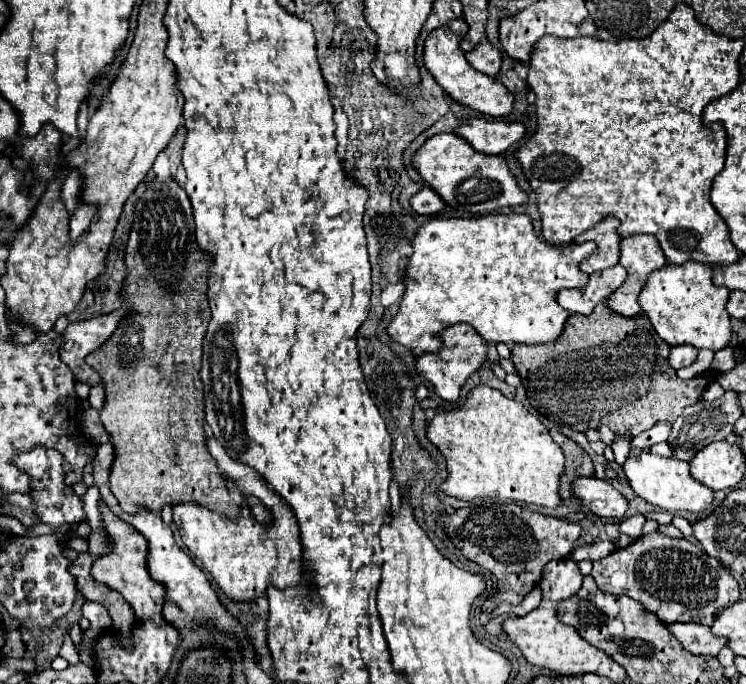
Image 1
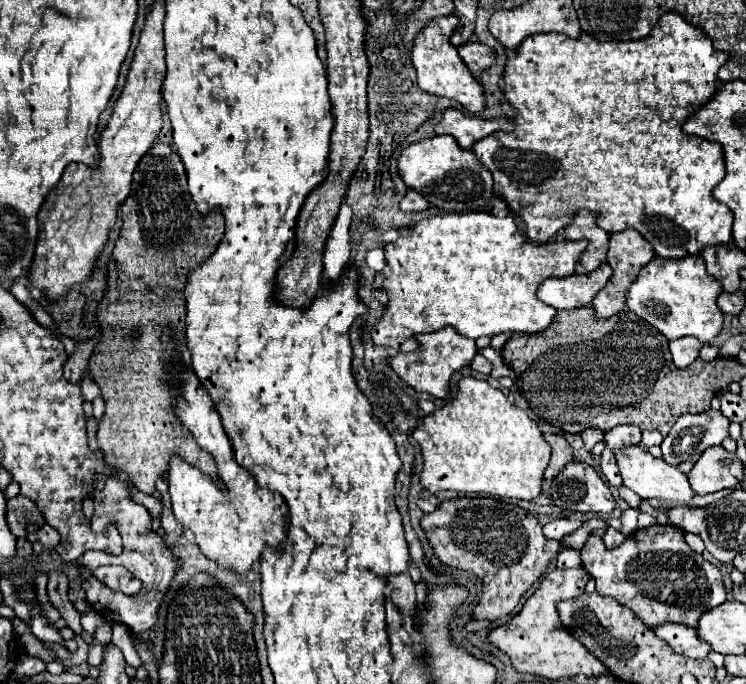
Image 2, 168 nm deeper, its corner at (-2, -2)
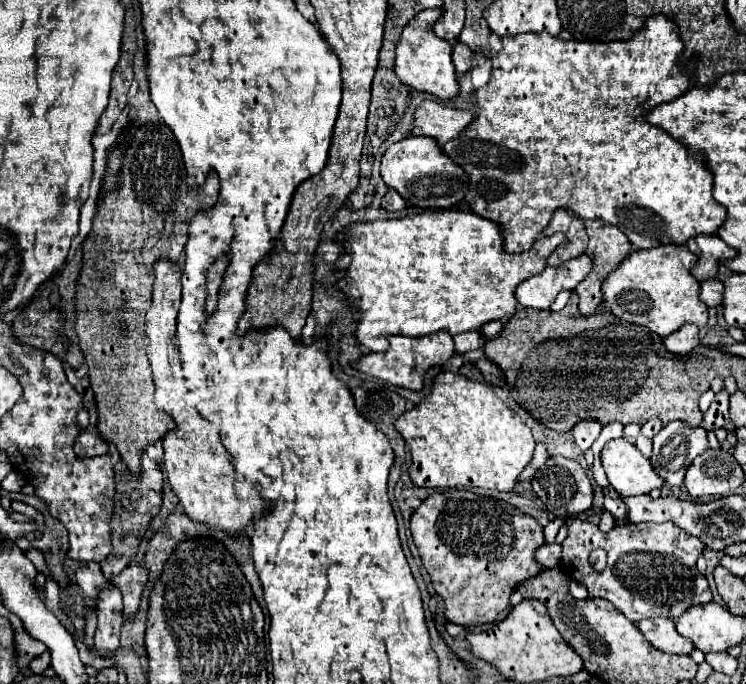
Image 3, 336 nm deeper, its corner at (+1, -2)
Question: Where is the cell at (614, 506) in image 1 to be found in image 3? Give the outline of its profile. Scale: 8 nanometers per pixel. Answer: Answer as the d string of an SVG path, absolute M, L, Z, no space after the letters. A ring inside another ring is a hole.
M551 456L541 470L537 470L537 474L531 480L533 492L543 500L545 508L549 512L553 512L559 518L567 518L571 514L581 514L593 508L593 484L587 476L587 472L581 468L579 462L563 458L563 456Z

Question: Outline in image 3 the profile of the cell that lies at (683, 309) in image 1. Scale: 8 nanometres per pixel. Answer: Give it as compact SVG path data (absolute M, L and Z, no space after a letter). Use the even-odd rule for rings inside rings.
M657 246L653 250L635 250L625 264L611 272L603 286L605 306L619 318L647 326L659 336L669 336L685 324L705 328L709 322L707 306L699 298L699 282L691 276L697 256L687 246Z

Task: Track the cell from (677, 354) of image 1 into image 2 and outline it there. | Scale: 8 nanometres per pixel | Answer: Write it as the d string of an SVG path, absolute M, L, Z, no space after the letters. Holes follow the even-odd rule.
M696 338L672 340L672 342L670 342L670 352L672 352L674 364L676 364L678 368L690 366L690 364L700 356L702 346L704 346L704 344L702 344L700 340L696 340Z

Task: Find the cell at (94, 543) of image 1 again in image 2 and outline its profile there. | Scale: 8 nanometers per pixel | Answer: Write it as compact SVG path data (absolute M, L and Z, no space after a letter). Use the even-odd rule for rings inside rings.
M98 476L96 484L94 484L94 516L92 516L92 530L94 532L102 532L106 530L106 526L114 522L120 530L122 542L124 542L124 552L120 556L110 556L110 554L84 554L82 556L82 568L90 572L88 578L82 578L82 590L86 592L86 600L88 604L106 620L112 622L122 622L124 626L128 626L134 634L142 634L146 630L150 630L158 616L158 606L162 602L164 592L168 590L168 584L172 580L172 576L176 574L176 570L180 568L178 558L164 546L160 532L154 530L152 526L152 518L148 514L148 510L144 510L144 506L136 504L130 500L130 490L126 484L120 484L120 480L112 480L110 476ZM104 564L118 564L124 566L130 574L134 574L138 580L142 580L142 588L140 594L128 596L128 594L120 594L120 592L112 592L116 596L112 596L112 600L104 600L104 584L100 584L94 578L94 570L98 566Z

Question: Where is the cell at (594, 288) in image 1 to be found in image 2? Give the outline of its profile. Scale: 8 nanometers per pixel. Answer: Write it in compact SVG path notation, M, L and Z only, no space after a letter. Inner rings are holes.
M608 264L598 266L592 274L574 274L570 278L548 278L544 280L536 296L556 310L572 310L588 306L596 292L610 280L612 268Z

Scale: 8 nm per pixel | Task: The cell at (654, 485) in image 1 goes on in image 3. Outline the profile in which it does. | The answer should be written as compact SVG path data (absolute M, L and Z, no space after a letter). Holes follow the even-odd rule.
M625 438L607 442L601 450L601 462L609 484L621 498L649 494L651 490L663 488L665 484L665 480L653 470L651 460L645 458L637 446Z

